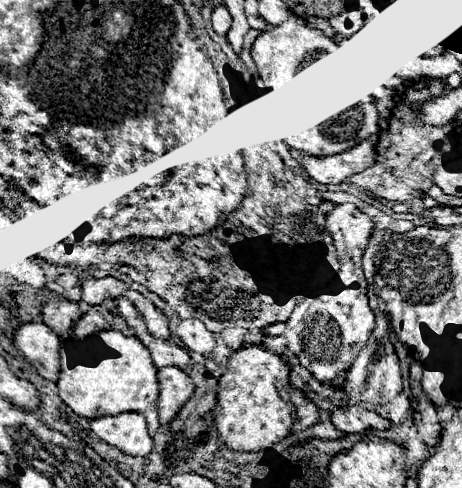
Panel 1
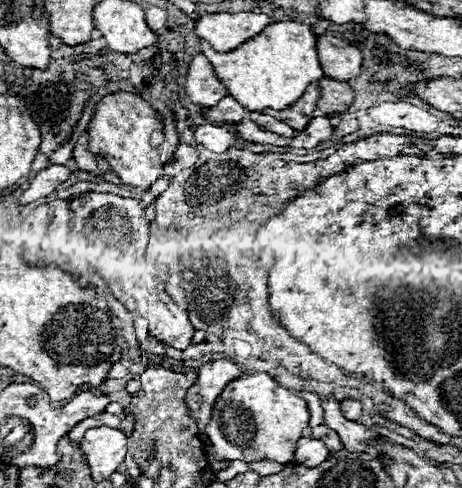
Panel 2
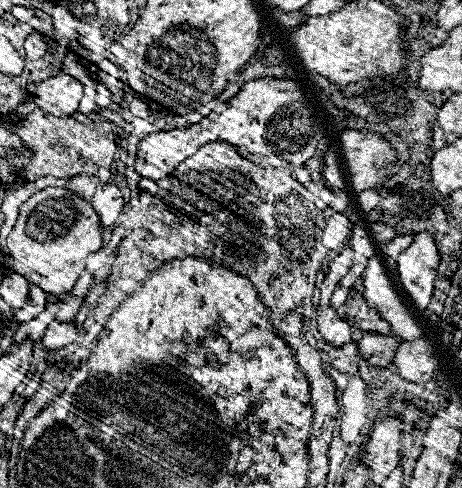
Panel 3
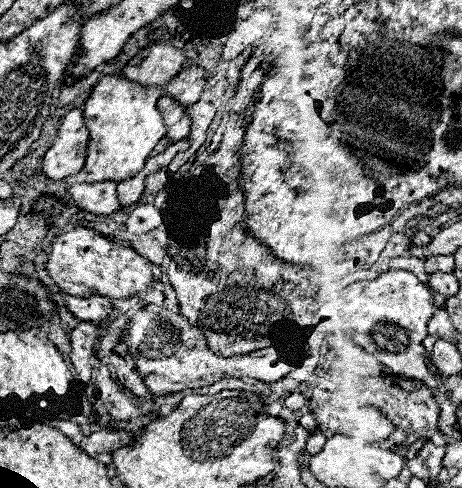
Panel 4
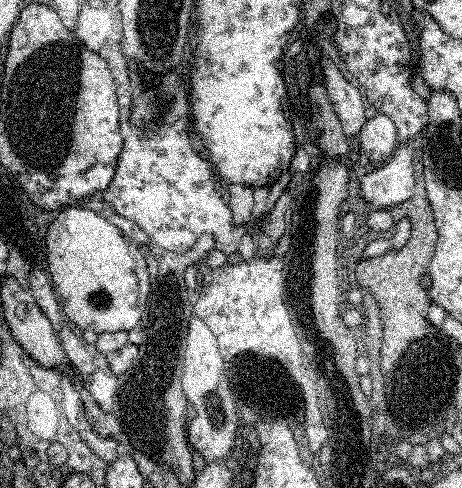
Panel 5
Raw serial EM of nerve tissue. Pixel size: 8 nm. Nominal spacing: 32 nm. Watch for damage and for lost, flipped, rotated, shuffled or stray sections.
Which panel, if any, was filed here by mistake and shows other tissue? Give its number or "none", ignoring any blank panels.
5

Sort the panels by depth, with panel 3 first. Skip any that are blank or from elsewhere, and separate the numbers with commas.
3, 1, 2, 4

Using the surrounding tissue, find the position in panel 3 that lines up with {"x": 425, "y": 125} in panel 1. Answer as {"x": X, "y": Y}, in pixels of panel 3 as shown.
{"x": 22, "y": 152}

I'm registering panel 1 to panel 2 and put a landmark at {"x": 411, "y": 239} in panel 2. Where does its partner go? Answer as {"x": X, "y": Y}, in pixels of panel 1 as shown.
{"x": 70, "y": 122}

